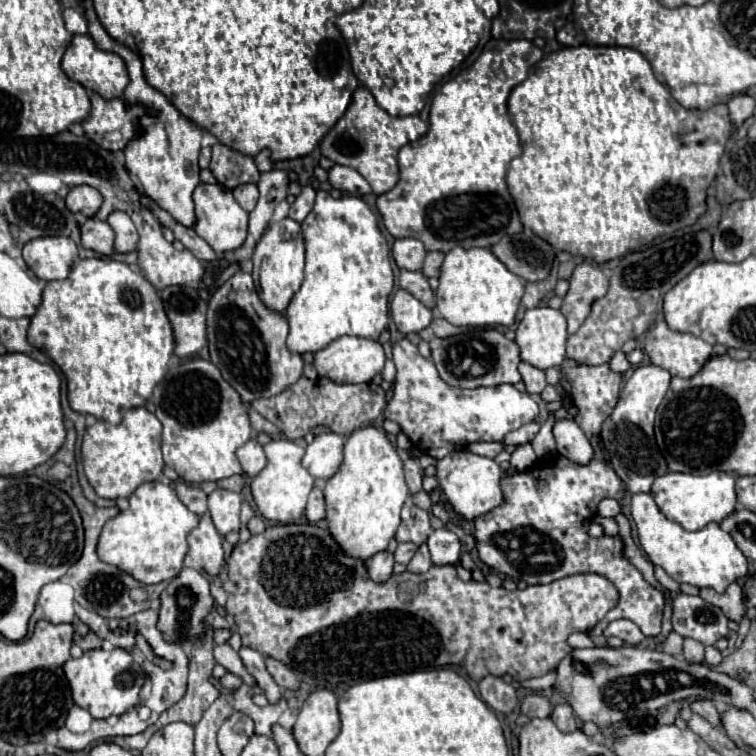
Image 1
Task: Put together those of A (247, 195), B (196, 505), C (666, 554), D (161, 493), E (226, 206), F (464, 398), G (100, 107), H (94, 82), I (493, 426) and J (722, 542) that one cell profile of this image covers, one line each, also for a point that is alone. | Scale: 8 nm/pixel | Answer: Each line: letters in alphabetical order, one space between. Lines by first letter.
A
B
C J
D
E
F I
G
H

